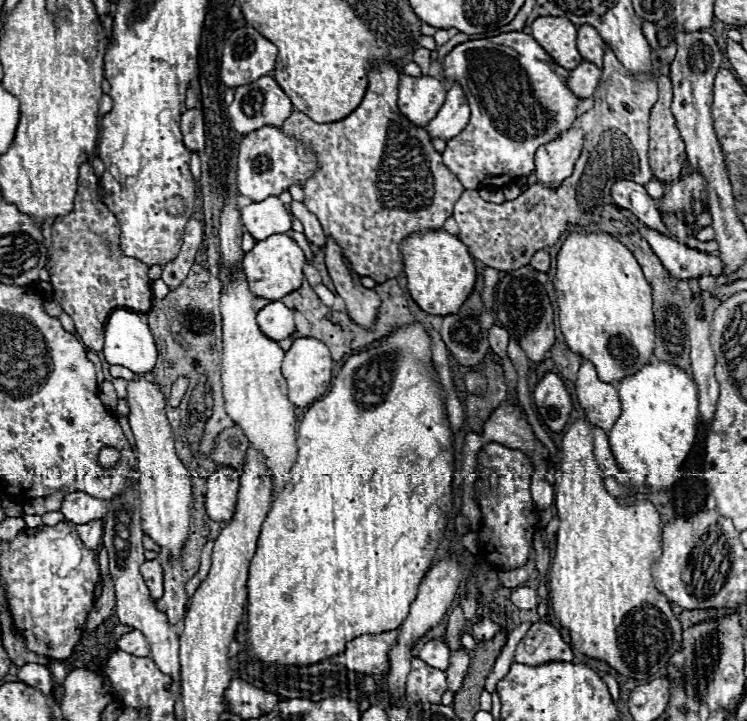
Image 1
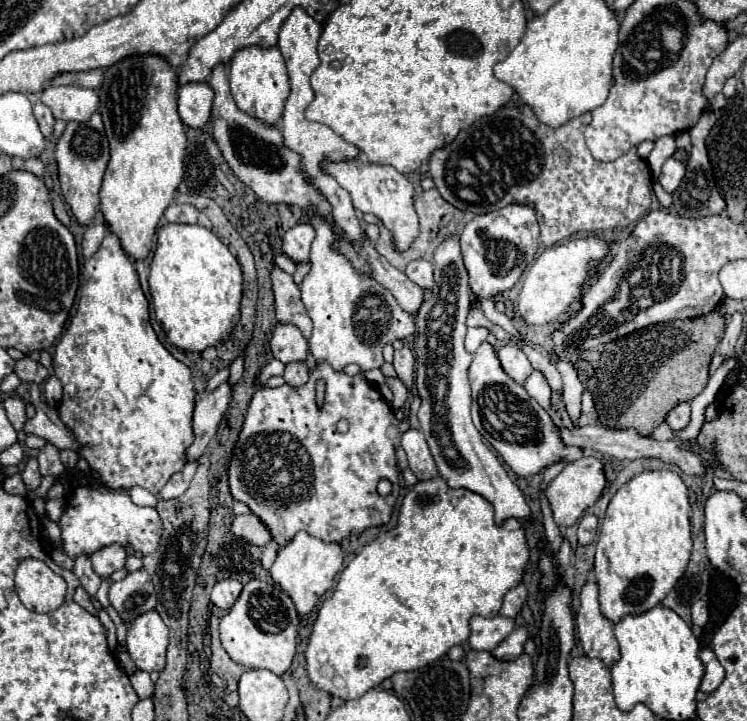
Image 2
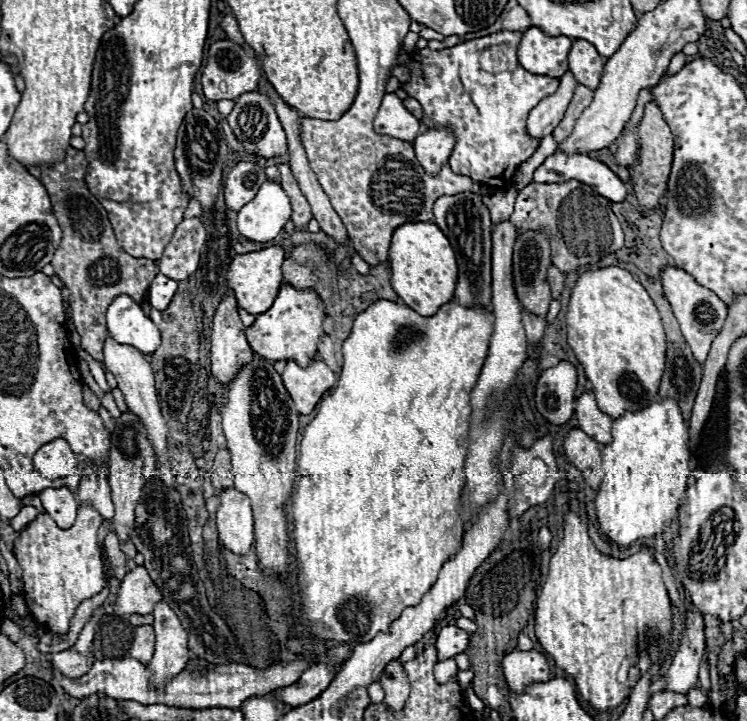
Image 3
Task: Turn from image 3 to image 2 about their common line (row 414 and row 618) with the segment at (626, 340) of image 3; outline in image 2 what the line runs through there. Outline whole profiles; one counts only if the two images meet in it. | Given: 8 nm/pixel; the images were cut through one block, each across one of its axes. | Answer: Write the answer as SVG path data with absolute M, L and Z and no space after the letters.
M672 470L640 472L614 494L608 504L602 530L596 544L596 584L600 590L600 610L612 622L622 620L626 614L642 614L658 606L664 596L674 588L682 576L692 550L690 534L690 502L688 488L682 478Z

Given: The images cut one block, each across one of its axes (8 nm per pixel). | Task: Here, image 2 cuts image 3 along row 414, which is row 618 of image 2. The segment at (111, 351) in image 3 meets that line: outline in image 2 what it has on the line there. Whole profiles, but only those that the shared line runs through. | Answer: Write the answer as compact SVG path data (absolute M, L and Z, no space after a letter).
M146 612L128 626L128 654L138 670L160 672L166 666L168 628L158 612Z

